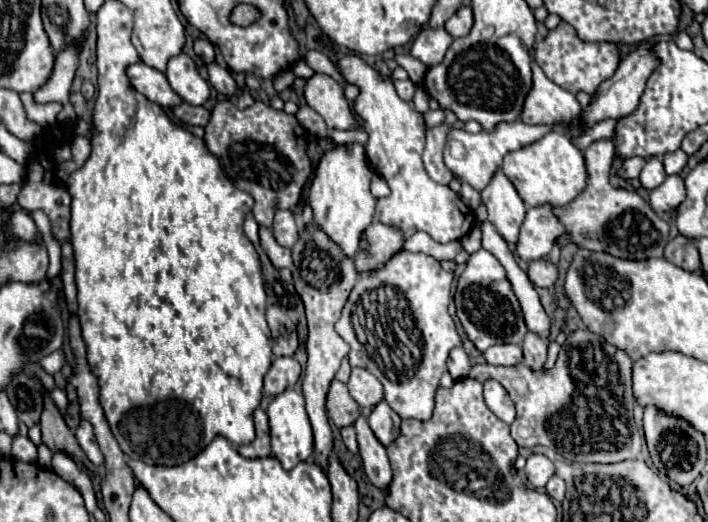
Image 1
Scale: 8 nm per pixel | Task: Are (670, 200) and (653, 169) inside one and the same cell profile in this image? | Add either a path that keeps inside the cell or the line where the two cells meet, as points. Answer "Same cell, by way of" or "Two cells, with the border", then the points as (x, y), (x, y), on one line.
Two cells, with the border (650, 191), (653, 190), (653, 188), (657, 188), (657, 186), (660, 186), (667, 179), (668, 175)

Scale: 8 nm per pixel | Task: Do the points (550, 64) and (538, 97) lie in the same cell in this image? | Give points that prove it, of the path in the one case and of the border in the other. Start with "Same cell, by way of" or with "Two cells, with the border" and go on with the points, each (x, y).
Two cells, with the border (534, 63), (541, 67), (541, 70), (543, 70), (545, 76), (551, 82), (560, 86), (563, 90), (576, 94)

